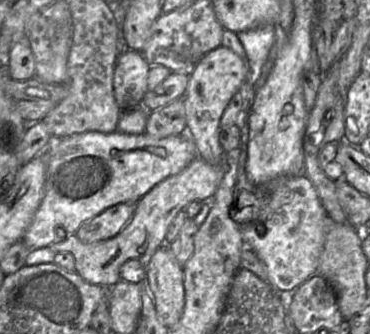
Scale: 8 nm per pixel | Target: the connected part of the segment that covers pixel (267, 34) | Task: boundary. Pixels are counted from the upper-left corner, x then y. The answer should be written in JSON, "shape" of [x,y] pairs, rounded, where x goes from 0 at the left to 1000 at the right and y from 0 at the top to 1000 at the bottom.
{"shape":[[[724,72],[638,102],[665,156],[665,186],[676,207],[673,237],[689,254],[741,135],[743,81]]]}

